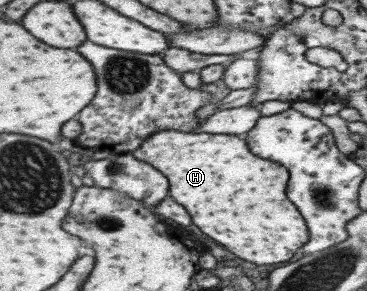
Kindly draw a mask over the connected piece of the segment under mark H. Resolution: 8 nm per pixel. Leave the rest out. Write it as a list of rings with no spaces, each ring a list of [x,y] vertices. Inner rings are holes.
[[[165,130],[153,134],[144,141],[134,152],[139,160],[152,164],[162,170],[172,184],[172,198],[186,206],[188,212],[194,216],[194,224],[224,244],[230,252],[244,260],[252,260],[254,264],[280,264],[288,262],[296,256],[296,252],[310,240],[310,232],[306,226],[304,216],[298,208],[288,200],[286,190],[290,182],[290,172],[286,166],[278,162],[270,162],[258,158],[250,152],[244,140],[231,134],[189,133],[186,131]]]

